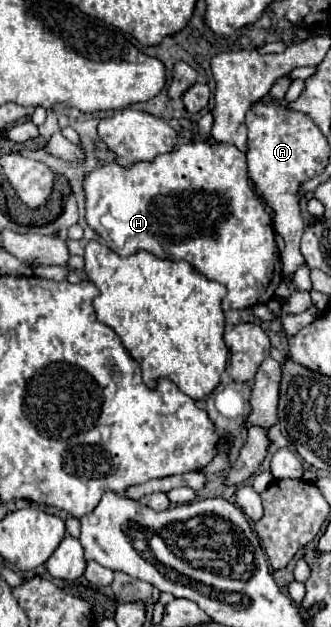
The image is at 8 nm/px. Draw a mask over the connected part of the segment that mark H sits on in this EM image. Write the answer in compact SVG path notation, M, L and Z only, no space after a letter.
M199 139L189 141L171 153L157 155L153 161L139 161L127 167L117 161L109 161L85 177L83 189L87 225L94 231L99 229L99 225L106 229L108 235L99 237L103 237L109 249L117 255L129 257L137 251L147 251L159 259L187 261L209 281L217 281L227 287L227 297L221 301L223 311L249 309L273 299L283 275L279 249L271 217L247 183L245 155L235 145L209 145Z

